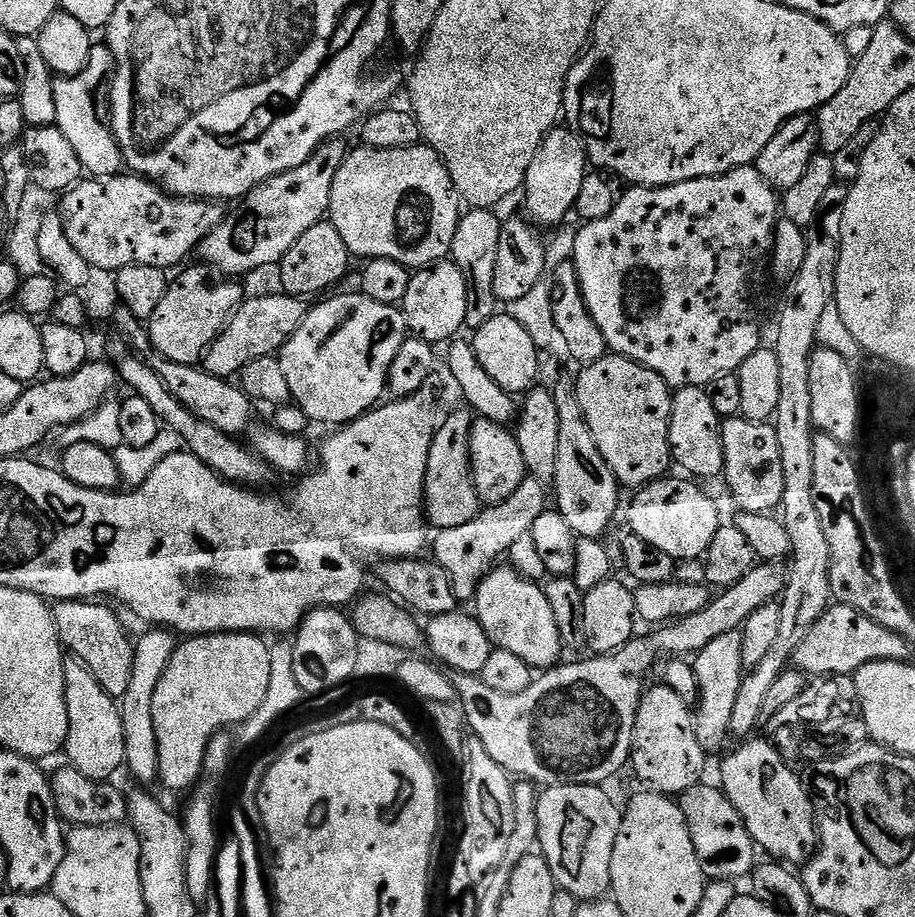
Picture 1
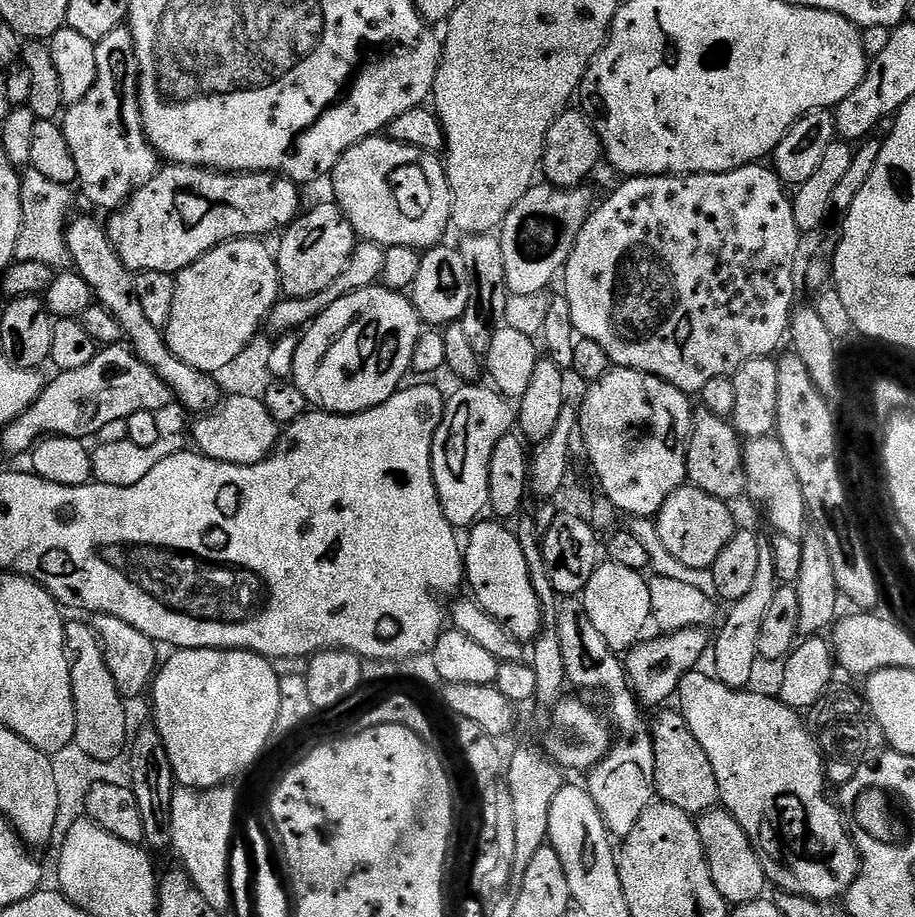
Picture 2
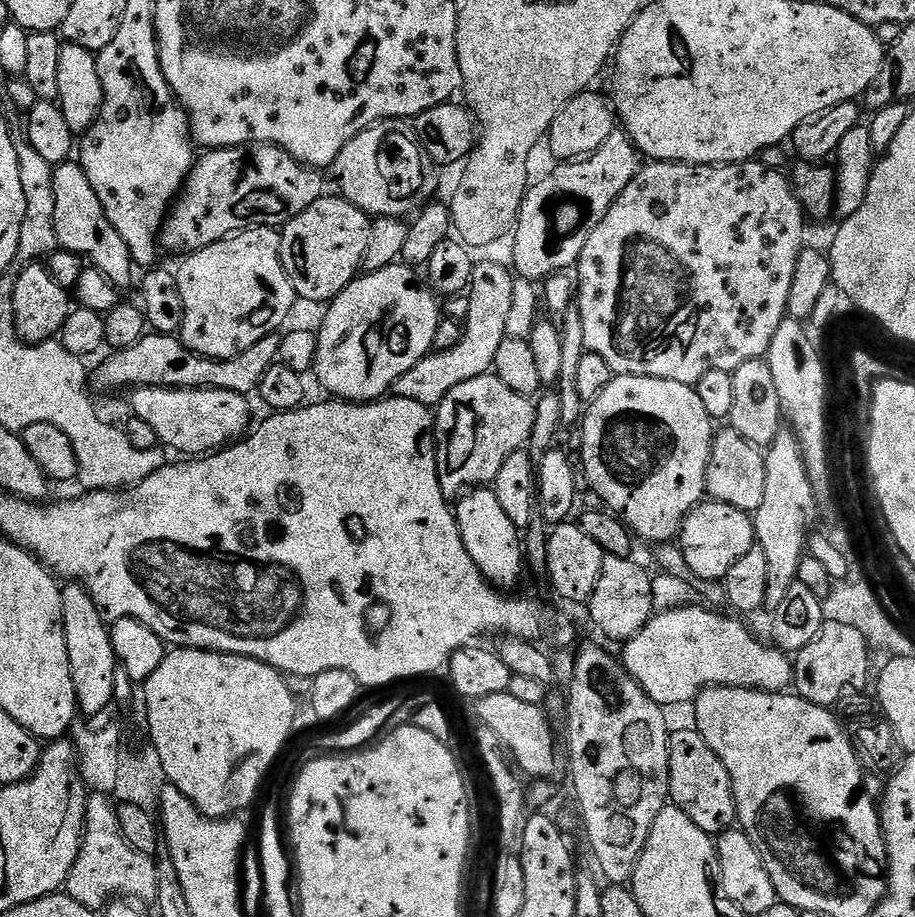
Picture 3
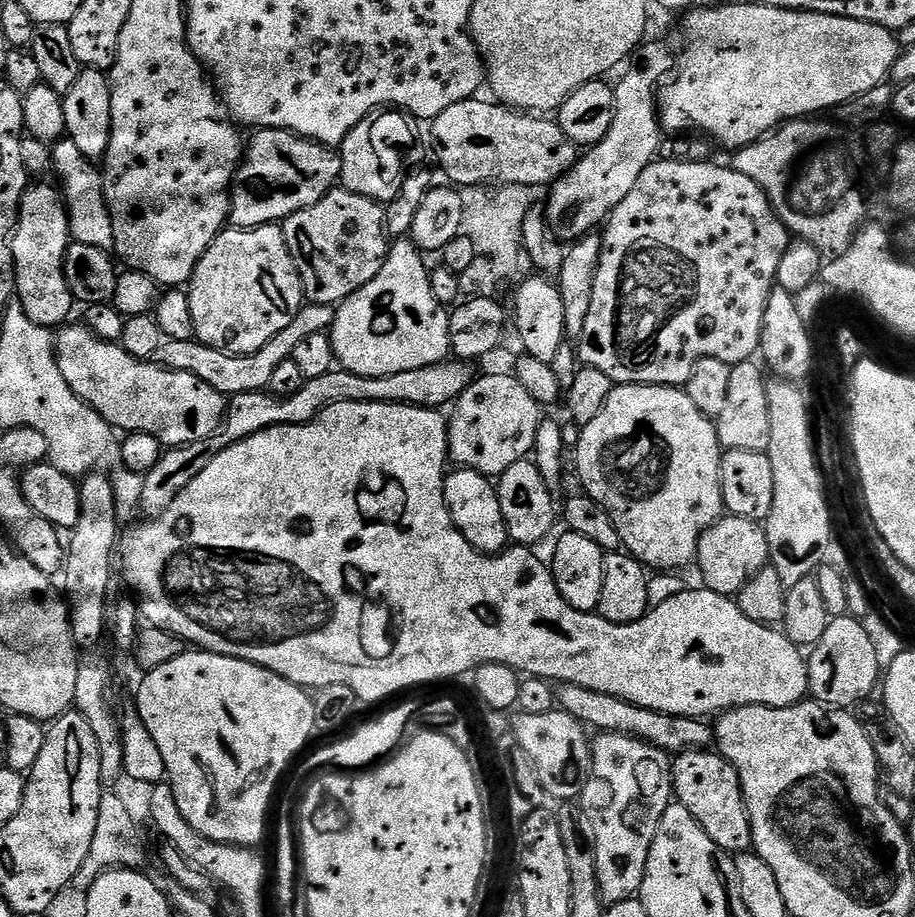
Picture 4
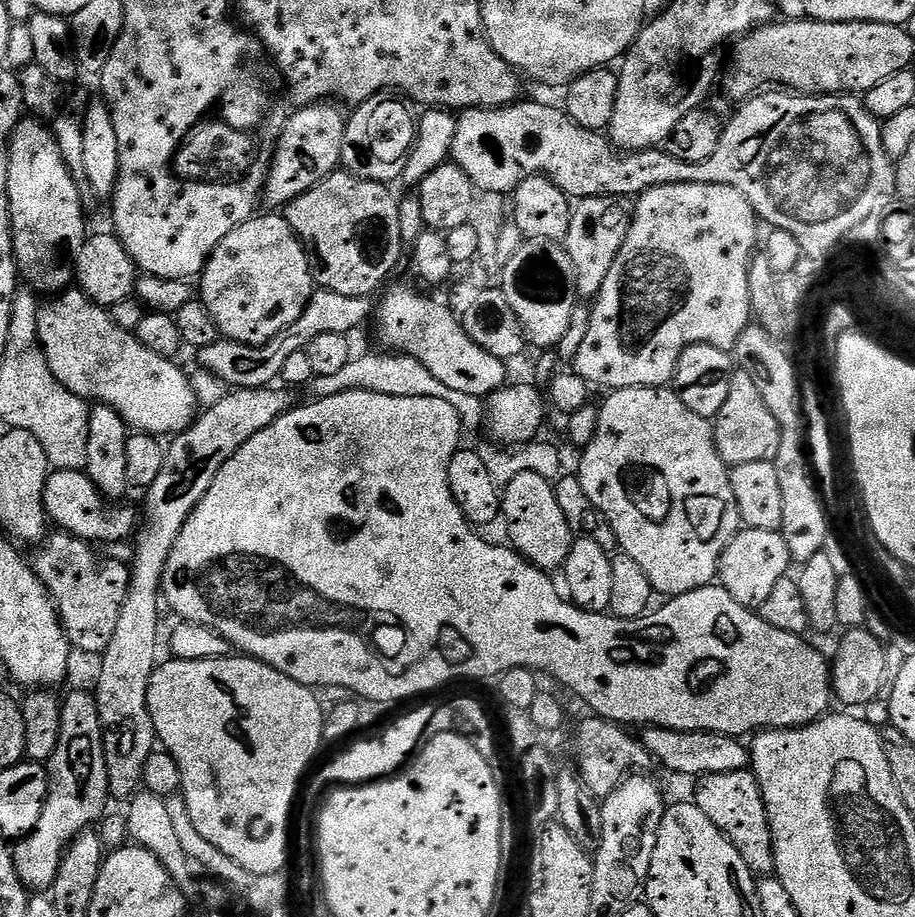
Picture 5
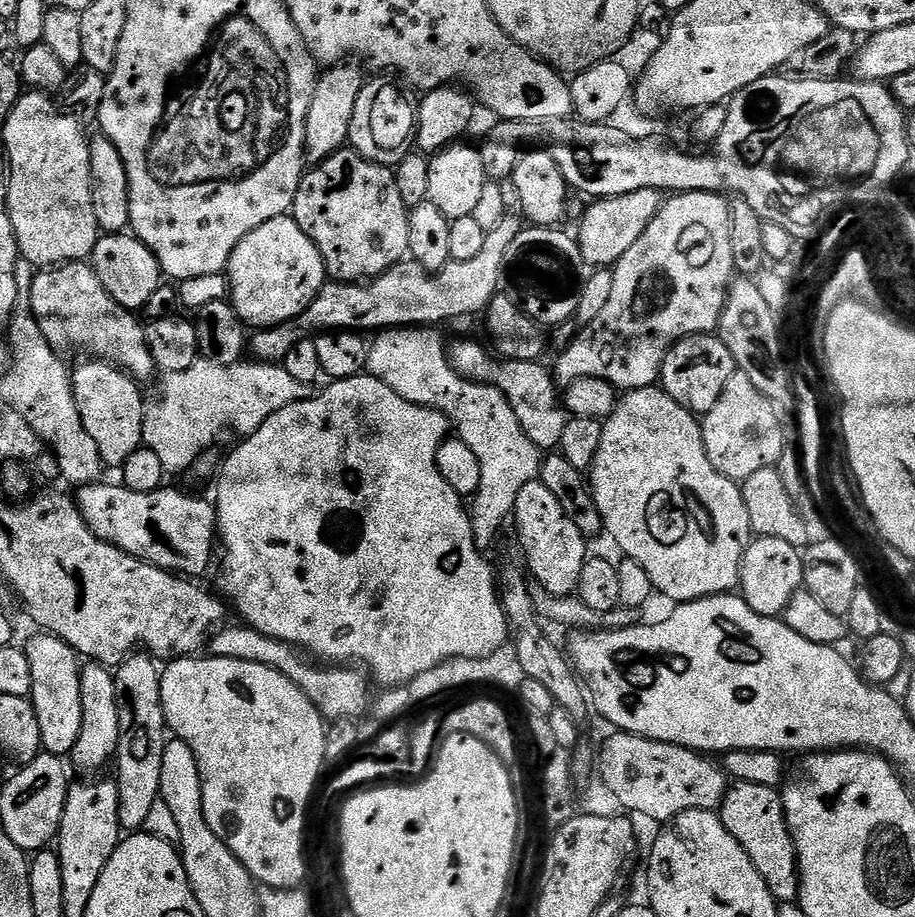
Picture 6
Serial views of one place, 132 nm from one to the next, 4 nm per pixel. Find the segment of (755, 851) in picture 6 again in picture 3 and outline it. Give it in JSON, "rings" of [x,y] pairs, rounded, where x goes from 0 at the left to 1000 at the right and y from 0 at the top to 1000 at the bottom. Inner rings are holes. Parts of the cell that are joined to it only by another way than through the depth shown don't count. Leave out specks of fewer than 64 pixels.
{"rings":[[[760,793],[743,794],[730,805],[730,866],[733,876],[776,913],[785,913],[805,897],[802,862],[793,835],[772,814],[767,800]]]}

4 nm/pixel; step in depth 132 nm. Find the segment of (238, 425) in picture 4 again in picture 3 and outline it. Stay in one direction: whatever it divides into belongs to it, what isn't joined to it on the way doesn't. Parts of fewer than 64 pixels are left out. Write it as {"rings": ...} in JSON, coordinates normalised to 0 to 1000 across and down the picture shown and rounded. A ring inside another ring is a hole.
{"rings":[[[526,282],[517,291],[509,315],[513,338],[505,350],[507,363],[501,377],[486,384],[473,383],[460,390],[454,399],[444,403],[444,408],[439,408],[439,412],[430,417],[427,431],[475,446],[485,437],[487,430],[496,425],[496,421],[505,421],[505,417],[514,417],[514,412],[534,409],[539,405],[538,396],[544,386],[544,377],[549,377],[554,368],[553,347],[556,346],[561,306],[562,301],[556,293]]]}

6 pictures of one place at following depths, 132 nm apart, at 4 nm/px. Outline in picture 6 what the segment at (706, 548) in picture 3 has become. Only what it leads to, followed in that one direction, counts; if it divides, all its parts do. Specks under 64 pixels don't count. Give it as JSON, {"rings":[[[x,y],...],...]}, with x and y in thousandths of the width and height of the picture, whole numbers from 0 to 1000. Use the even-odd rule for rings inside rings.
{"rings":[[[826,585],[817,592],[815,604],[809,614],[808,649],[824,665],[834,672],[856,673],[861,654],[879,641],[879,607],[875,599],[855,591],[855,587]]]}

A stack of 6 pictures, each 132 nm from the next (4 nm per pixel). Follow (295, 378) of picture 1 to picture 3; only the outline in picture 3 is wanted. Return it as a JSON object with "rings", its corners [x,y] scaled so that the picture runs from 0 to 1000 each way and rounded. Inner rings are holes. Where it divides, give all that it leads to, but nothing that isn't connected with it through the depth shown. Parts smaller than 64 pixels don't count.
{"rings":[[[434,286],[412,297],[395,299],[357,333],[358,341],[345,362],[348,379],[343,410],[350,413],[360,433],[381,438],[416,435],[430,417],[473,383],[472,374],[483,348],[483,336],[478,324],[460,306],[459,311],[450,297],[454,296],[447,289]]]}

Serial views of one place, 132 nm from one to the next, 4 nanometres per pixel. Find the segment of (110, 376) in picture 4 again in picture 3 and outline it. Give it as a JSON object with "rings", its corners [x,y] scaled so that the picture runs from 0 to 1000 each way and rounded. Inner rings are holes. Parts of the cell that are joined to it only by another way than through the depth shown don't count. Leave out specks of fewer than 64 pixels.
{"rings":[[[150,423],[143,432],[143,453],[165,465],[172,481],[180,490],[202,493],[200,496],[205,499],[239,493],[261,481],[273,467],[272,433],[264,427],[224,423]]]}

